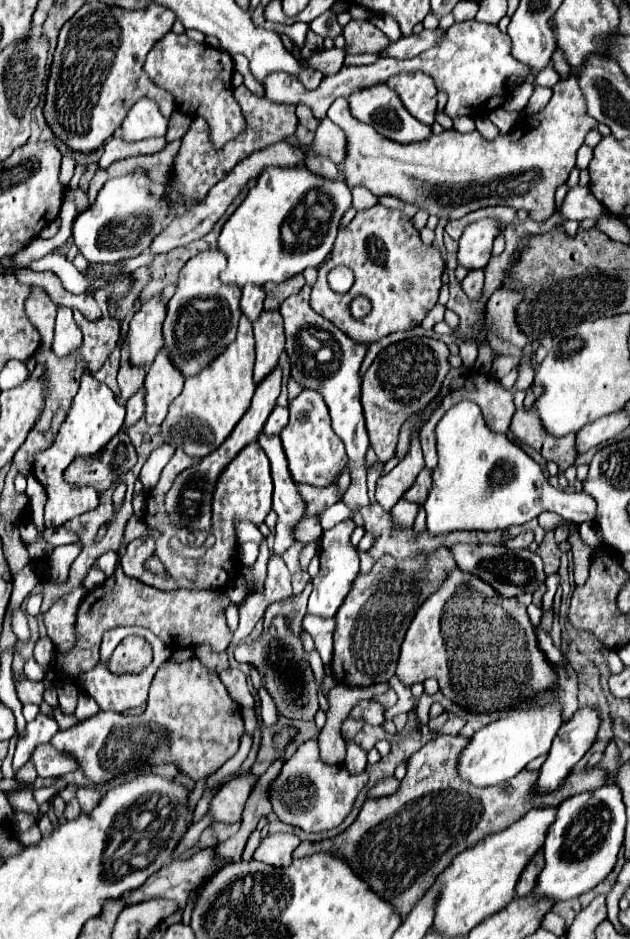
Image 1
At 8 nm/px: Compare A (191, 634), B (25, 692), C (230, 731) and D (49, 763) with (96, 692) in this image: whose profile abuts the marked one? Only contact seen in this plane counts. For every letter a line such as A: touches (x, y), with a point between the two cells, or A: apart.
A: touches (138, 626)
B: apart
C: touches (152, 680)
D: apart

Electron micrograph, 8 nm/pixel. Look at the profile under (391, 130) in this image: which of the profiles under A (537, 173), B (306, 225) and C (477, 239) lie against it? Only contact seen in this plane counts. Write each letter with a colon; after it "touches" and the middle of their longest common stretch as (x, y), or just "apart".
A: touches (378, 132)
B: apart
C: apart

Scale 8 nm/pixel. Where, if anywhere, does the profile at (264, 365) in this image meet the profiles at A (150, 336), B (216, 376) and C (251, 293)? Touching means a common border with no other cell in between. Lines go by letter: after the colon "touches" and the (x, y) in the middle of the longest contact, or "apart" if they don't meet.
A: apart
B: touches (255, 353)
C: touches (257, 316)

